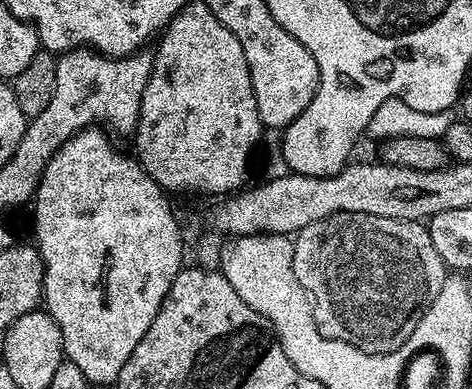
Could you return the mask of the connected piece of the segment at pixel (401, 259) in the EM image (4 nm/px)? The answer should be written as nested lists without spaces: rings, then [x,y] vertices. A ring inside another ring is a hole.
[[[340,212],[311,222],[293,240],[293,265],[299,286],[309,295],[319,334],[328,340],[342,340],[359,350],[379,354],[399,350],[421,321],[421,315],[435,302],[447,269],[439,250],[431,242],[428,227],[420,220],[379,218],[379,214]]]

